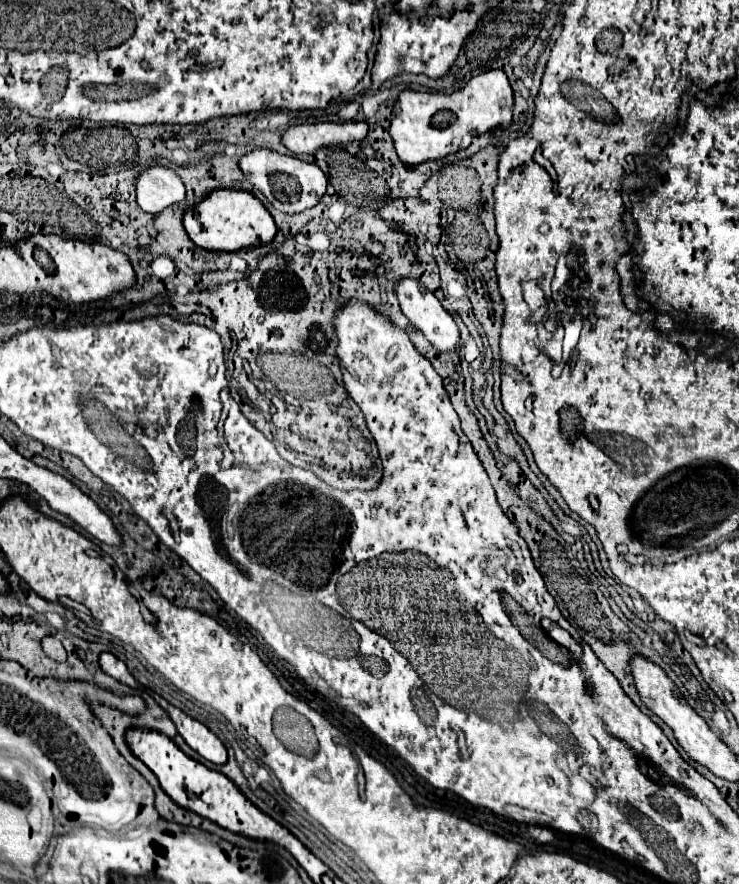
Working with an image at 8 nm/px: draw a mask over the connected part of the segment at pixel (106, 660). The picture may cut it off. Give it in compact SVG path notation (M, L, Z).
M102 652L102 654L100 654L100 668L102 668L102 672L106 672L106 674L112 676L112 678L116 678L118 682L134 688L134 678L132 678L132 674L128 672L126 664L124 664L122 660L118 660L114 654Z

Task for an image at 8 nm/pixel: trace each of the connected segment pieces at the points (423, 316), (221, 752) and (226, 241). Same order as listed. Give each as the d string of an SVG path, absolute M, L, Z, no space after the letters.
M404 278L396 284L396 294L404 316L426 336L440 352L452 352L460 346L460 330L438 298L420 282Z
M172 708L170 718L174 720L178 734L186 740L186 744L196 750L202 758L214 762L214 764L224 764L226 762L226 748L224 744L198 720L186 716L182 710Z
M214 190L194 208L186 208L184 228L196 246L212 252L238 252L242 248L268 246L278 232L274 218L262 202L244 190Z

